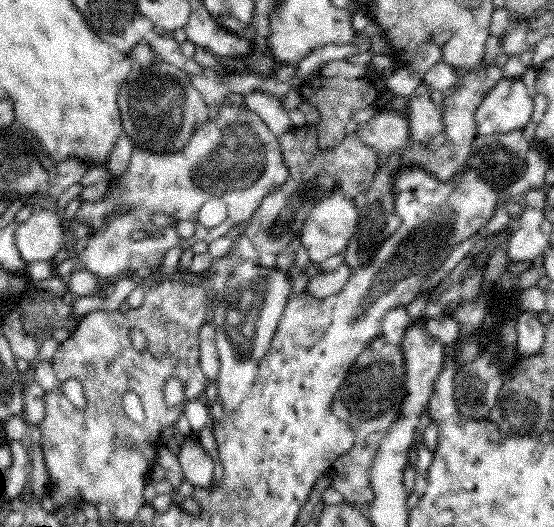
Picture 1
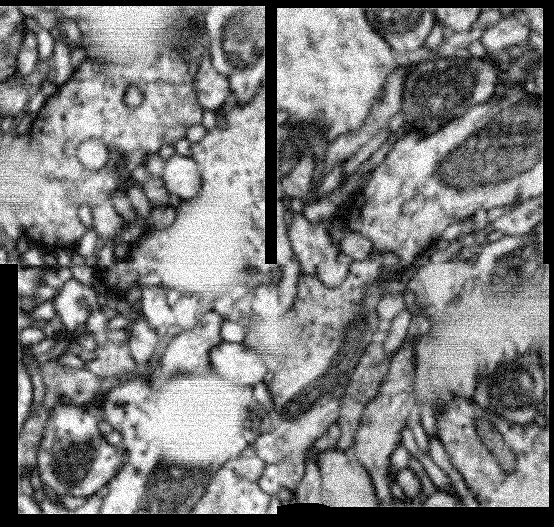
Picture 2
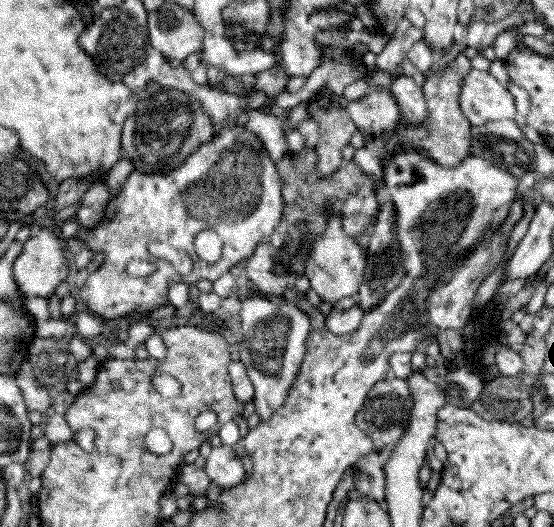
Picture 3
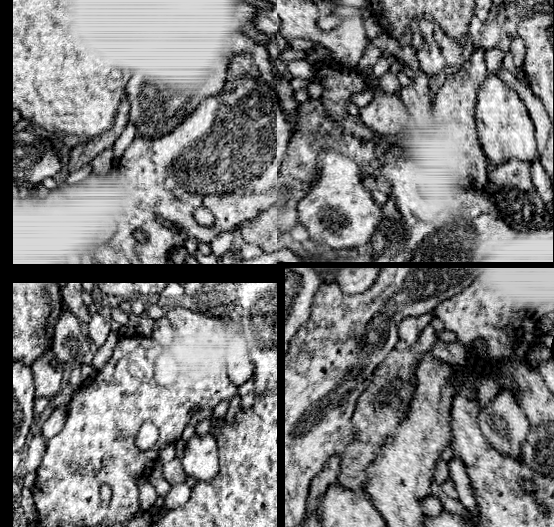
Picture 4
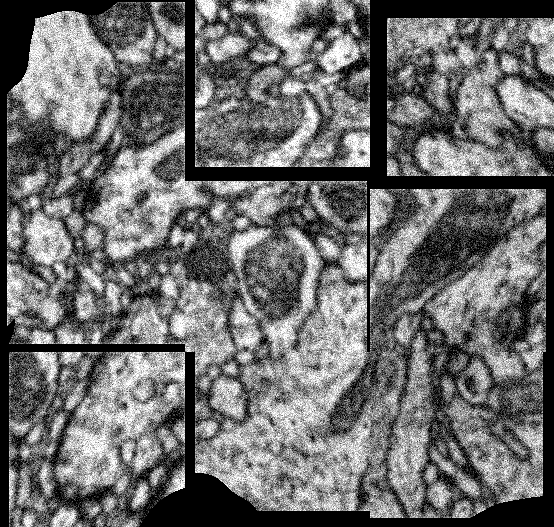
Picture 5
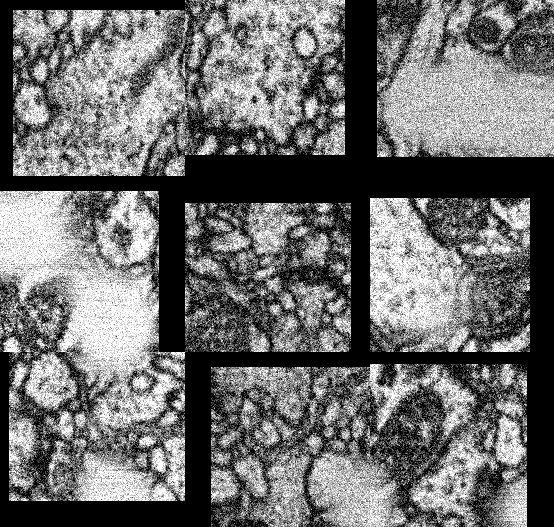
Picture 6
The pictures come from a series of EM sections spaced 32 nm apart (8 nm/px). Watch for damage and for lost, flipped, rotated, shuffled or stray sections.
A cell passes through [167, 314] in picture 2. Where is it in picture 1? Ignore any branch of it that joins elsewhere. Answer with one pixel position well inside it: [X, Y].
[440, 76]

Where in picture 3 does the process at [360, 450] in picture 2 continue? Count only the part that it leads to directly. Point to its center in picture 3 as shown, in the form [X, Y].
[403, 490]

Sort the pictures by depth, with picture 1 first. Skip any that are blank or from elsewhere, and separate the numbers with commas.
1, 3, 6, 4, 5, 2

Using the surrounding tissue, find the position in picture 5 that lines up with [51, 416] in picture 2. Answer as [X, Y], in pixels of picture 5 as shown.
[342, 137]

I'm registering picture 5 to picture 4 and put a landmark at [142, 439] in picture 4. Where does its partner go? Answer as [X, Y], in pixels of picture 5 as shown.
[166, 394]

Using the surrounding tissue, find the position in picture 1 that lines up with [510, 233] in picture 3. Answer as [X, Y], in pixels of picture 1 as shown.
[500, 230]

